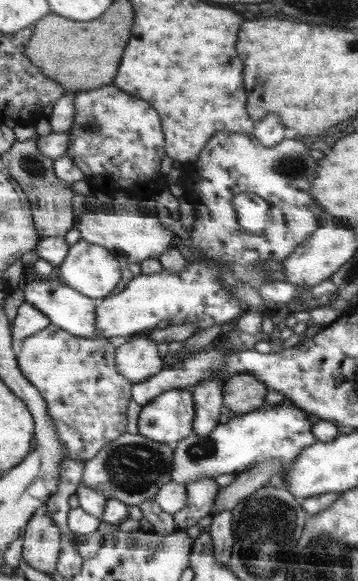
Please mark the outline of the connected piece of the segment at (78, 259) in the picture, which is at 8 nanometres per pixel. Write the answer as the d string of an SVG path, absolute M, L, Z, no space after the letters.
M79 240L73 244L64 260L59 264L61 282L78 290L94 300L102 300L110 295L120 282L120 261L107 247L92 244L87 240Z

